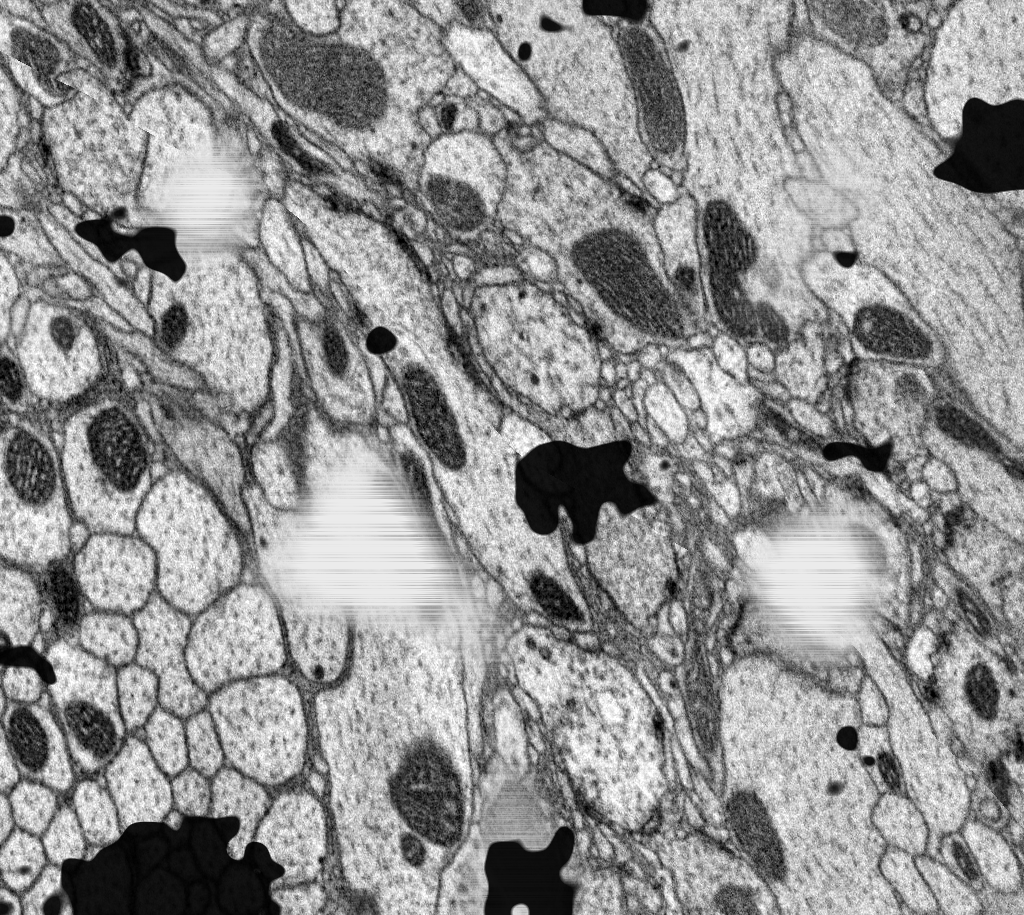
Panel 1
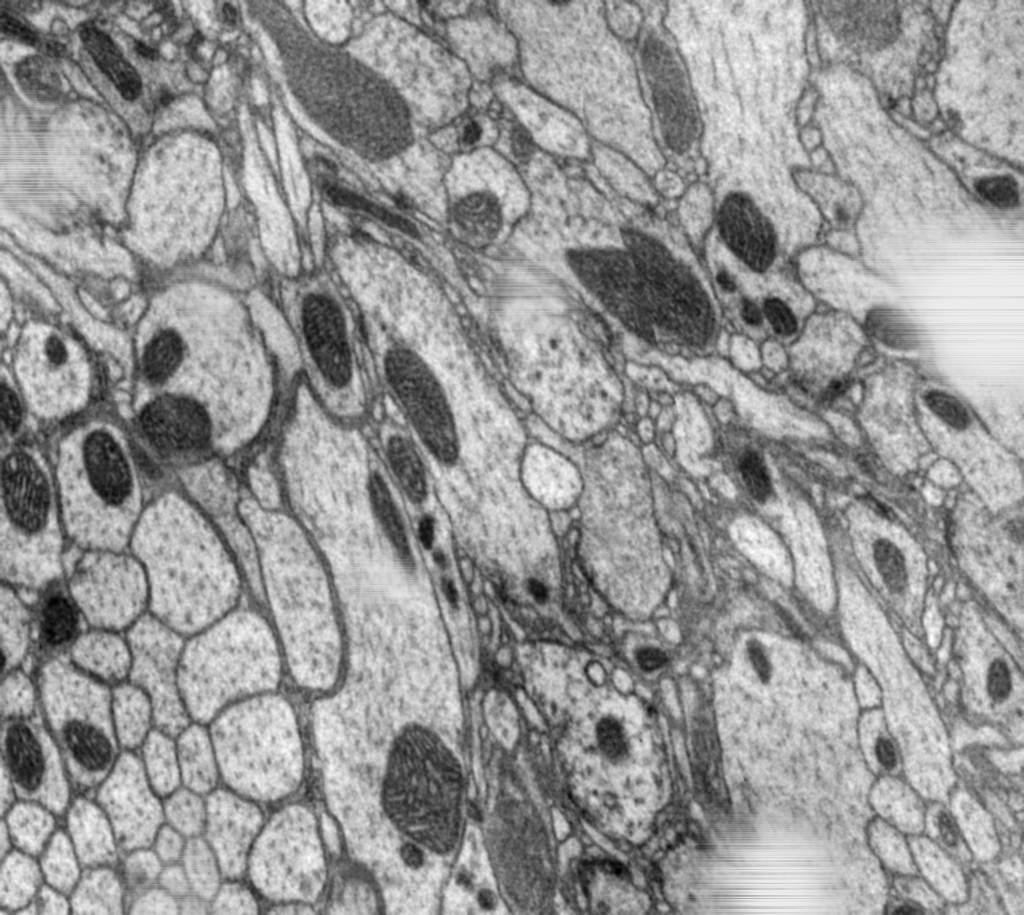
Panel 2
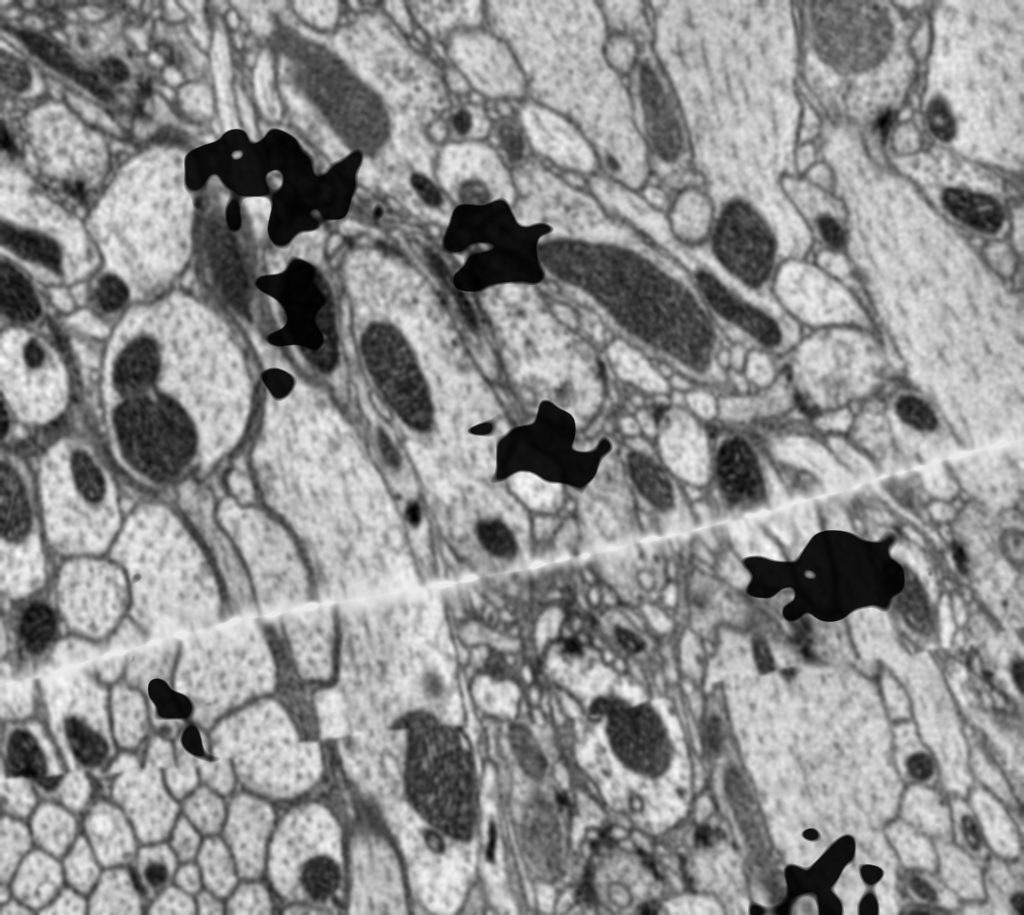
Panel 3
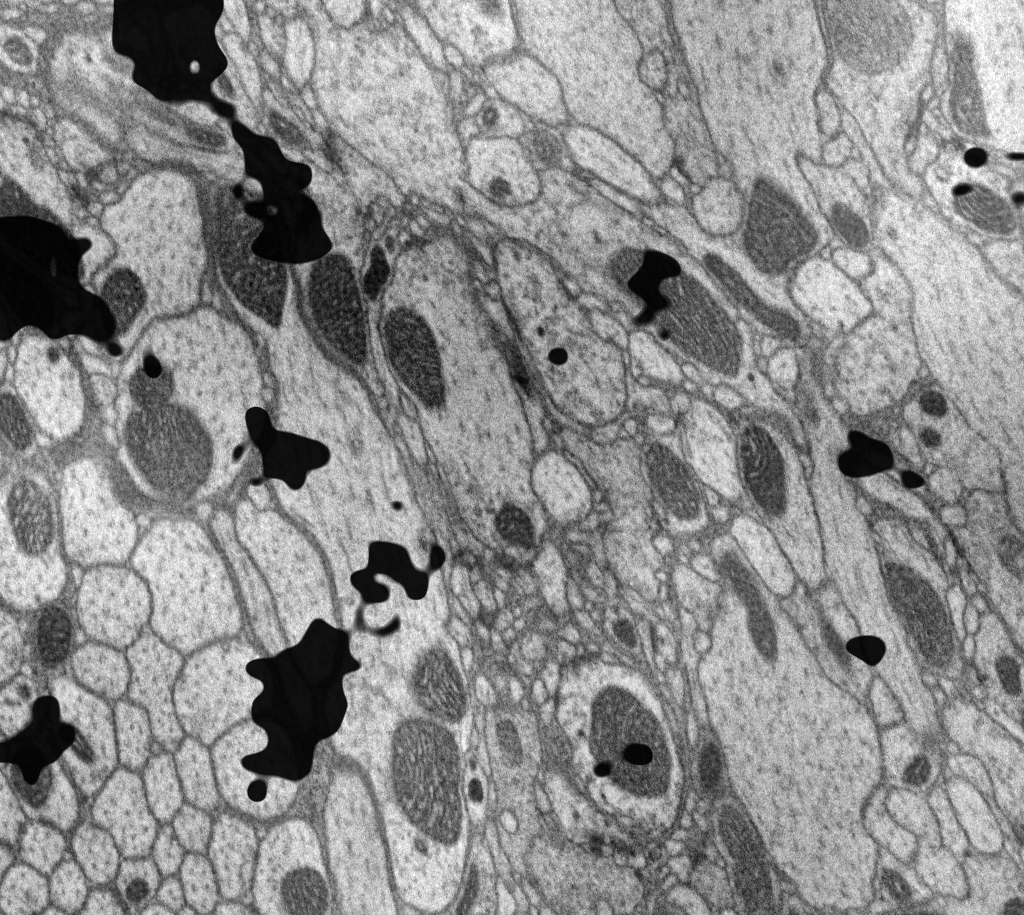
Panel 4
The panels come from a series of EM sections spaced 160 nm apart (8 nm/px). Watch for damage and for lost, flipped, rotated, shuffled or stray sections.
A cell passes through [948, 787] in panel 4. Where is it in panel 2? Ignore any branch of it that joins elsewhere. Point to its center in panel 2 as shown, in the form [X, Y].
[977, 825]

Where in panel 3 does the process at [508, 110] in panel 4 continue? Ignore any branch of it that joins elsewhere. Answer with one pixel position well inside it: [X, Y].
[470, 122]

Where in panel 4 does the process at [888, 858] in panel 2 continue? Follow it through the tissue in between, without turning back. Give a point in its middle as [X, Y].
[877, 821]

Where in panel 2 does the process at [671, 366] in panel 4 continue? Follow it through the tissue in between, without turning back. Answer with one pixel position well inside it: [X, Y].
[770, 414]

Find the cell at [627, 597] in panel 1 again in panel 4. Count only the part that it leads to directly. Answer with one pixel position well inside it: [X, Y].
[616, 468]

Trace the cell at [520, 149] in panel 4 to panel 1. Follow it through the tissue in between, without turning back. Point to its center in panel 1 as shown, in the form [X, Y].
[463, 179]

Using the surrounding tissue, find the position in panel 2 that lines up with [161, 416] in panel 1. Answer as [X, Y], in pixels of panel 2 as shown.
[154, 420]

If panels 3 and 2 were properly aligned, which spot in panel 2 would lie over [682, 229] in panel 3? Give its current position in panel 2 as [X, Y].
[697, 213]

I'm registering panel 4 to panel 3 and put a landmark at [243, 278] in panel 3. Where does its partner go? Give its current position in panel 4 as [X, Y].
[261, 274]

